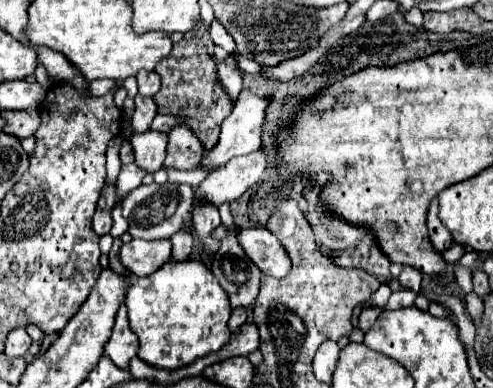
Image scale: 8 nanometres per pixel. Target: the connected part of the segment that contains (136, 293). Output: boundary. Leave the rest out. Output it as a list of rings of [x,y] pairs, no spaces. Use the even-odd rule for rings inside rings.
[[[168,261],[164,263],[156,273],[136,279],[128,293],[126,293],[126,307],[128,307],[128,321],[130,329],[138,337],[138,357],[144,359],[150,365],[156,365],[160,369],[178,369],[184,365],[190,365],[198,357],[204,357],[208,353],[220,351],[230,337],[228,331],[228,319],[232,313],[228,295],[224,289],[220,289],[220,283],[216,277],[212,277],[212,271],[202,261]]]

